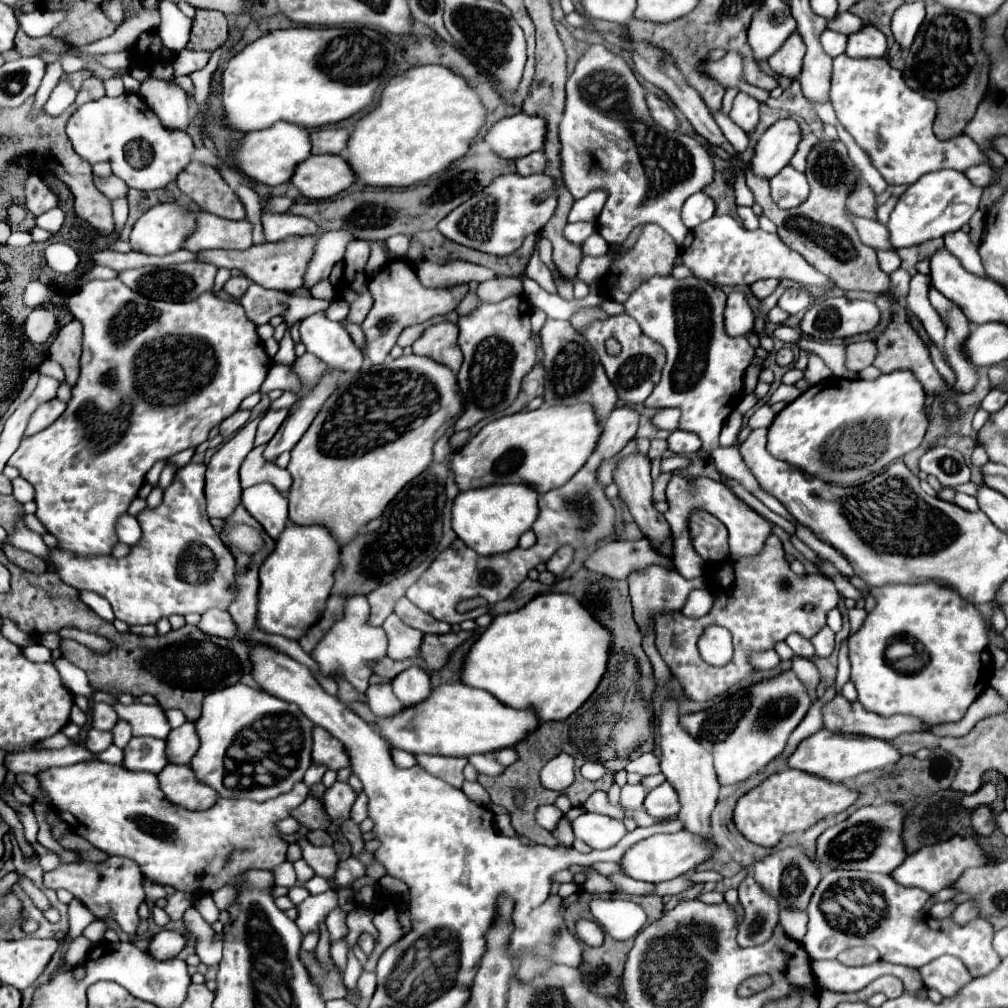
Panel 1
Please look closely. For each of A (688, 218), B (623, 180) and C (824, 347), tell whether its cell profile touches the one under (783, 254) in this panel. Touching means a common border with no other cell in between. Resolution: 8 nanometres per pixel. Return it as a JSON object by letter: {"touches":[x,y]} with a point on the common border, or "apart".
{"A":{"touches":[703,222]},"B":{"touches":[685,237]},"C":"apart"}

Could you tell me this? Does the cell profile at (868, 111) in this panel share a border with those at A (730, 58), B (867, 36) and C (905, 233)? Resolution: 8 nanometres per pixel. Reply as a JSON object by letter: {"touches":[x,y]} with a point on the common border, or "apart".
{"A":"apart","B":{"touches":[864,57]},"C":{"touches":[934,171]}}

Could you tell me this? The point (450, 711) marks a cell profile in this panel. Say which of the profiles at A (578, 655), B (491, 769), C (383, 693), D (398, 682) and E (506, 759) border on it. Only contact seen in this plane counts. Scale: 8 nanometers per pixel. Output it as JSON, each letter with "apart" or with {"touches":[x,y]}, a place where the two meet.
{"A":{"touches":[500,701]},"B":{"touches":[479,751]},"C":{"touches":[391,714]},"D":{"touches":[419,701]},"E":{"touches":[502,747]}}

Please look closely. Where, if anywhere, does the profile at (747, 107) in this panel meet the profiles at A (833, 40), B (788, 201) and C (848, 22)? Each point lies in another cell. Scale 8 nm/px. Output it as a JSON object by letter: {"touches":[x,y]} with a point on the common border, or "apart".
{"A":"apart","B":"apart","C":"apart"}

